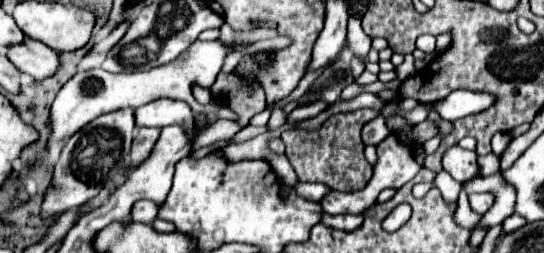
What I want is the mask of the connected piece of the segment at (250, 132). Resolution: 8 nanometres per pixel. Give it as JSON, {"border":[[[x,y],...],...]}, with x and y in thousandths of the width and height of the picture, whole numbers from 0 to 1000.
{"border":[[[450,498],[447,514],[439,514],[428,545],[425,545],[425,561],[428,569],[439,569],[439,561],[450,561],[450,553],[461,553],[461,545],[469,545],[472,530],[482,530],[491,518],[491,498],[487,502],[469,502],[469,498]]]}

